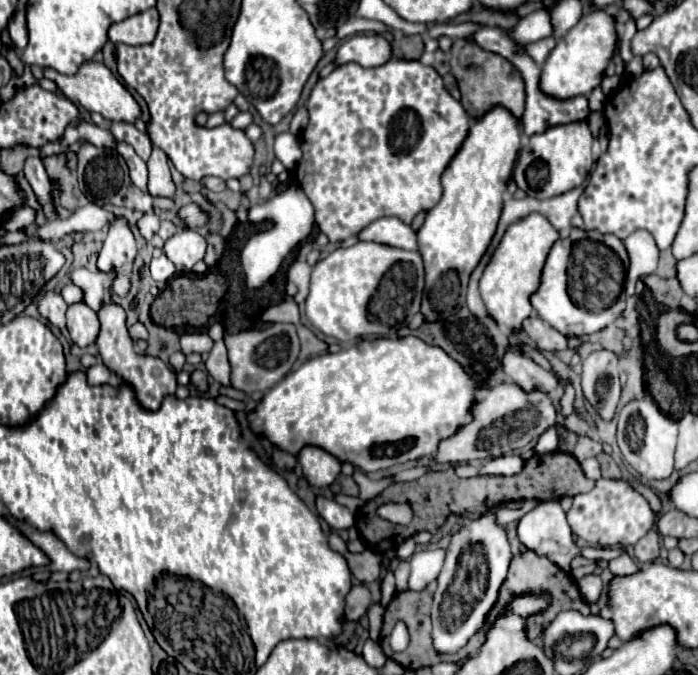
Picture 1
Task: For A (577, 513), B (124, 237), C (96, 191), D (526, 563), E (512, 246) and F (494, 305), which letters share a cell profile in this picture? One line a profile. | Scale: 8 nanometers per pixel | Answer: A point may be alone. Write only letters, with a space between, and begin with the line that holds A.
A
B
C
D
E F

